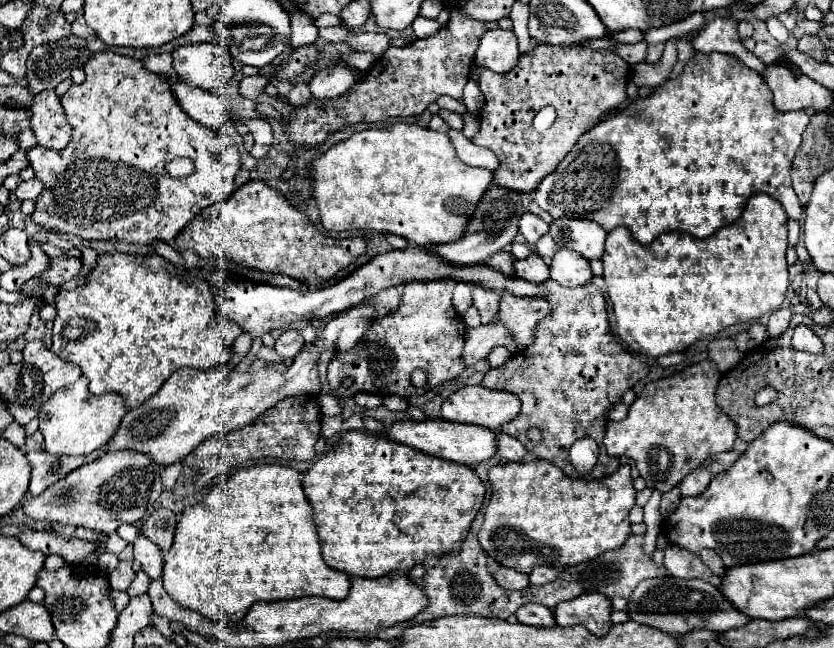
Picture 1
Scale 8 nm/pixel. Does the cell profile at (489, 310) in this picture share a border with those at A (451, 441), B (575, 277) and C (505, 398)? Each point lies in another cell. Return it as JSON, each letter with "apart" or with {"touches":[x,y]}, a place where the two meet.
{"A":"apart","B":"apart","C":"apart"}

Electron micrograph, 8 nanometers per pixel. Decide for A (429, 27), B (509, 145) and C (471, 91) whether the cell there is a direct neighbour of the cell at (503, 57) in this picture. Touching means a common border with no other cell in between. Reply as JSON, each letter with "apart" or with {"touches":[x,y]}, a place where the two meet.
{"A":"apart","B":{"touches":[495,70]},"C":"apart"}

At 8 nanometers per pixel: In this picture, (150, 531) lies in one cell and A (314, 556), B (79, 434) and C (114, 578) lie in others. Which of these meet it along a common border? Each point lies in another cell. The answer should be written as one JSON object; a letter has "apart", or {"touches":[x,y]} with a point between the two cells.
{"A":{"touches":[173,539]},"B":"apart","C":"apart"}

